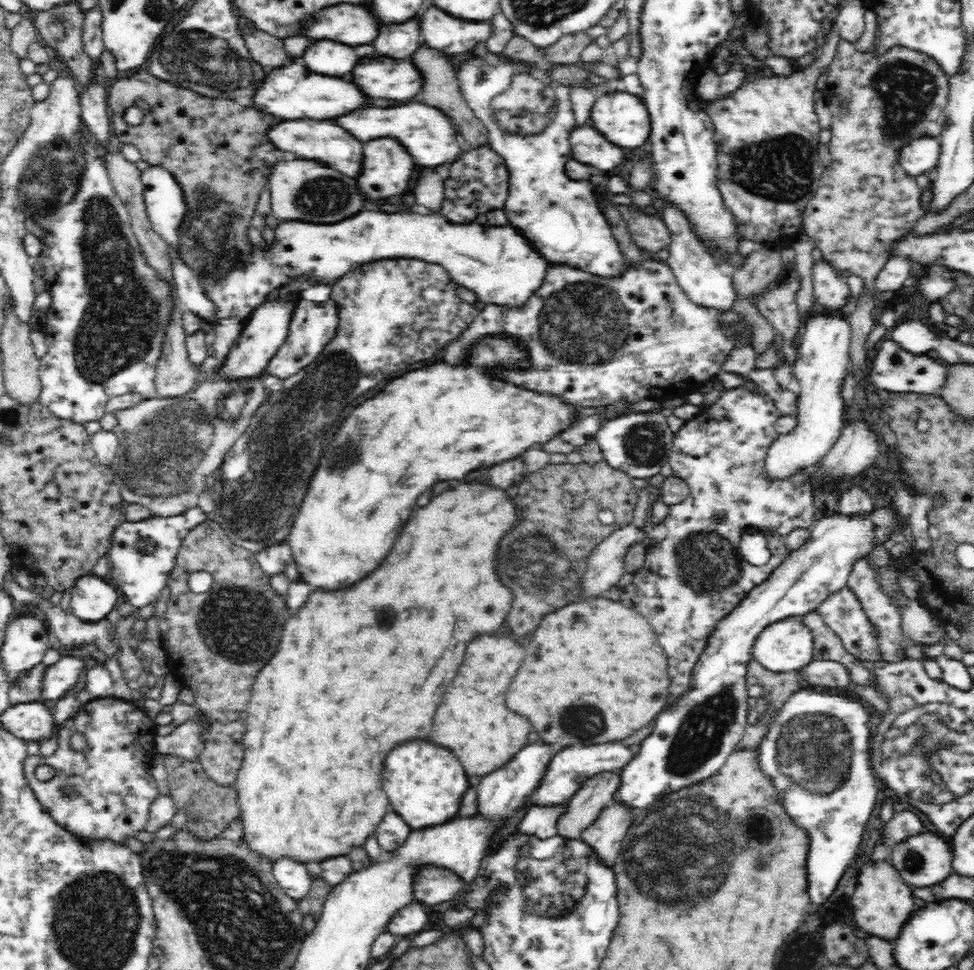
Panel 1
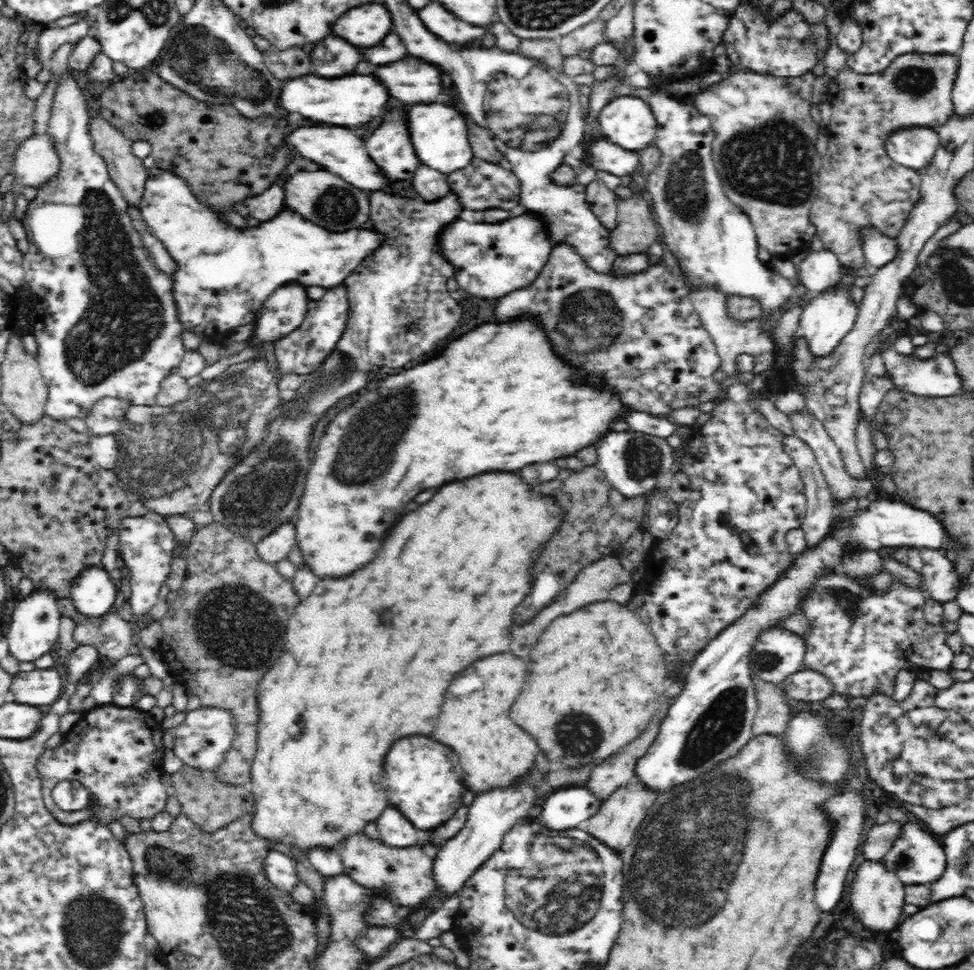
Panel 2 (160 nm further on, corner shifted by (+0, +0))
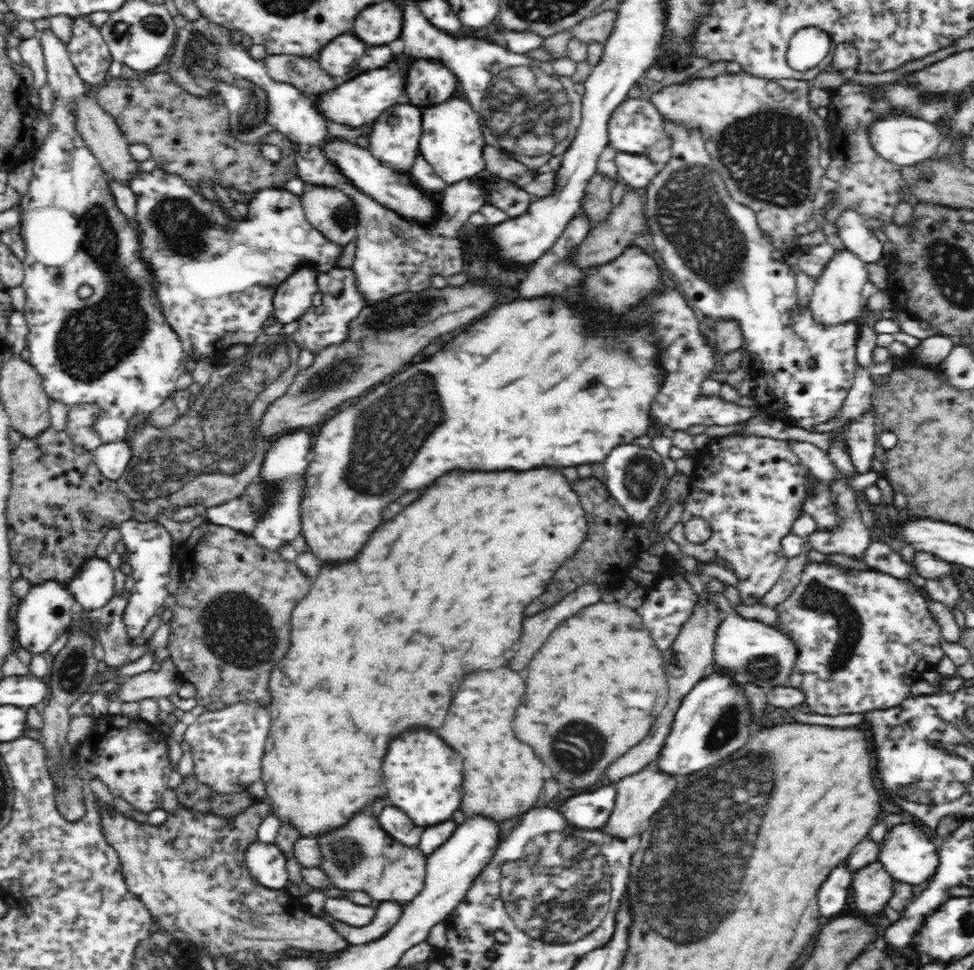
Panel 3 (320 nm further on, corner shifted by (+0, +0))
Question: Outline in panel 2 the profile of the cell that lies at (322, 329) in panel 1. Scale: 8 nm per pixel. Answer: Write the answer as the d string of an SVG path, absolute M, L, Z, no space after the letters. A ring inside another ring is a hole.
M344 283L326 289L320 300L309 300L304 322L278 342L273 342L280 372L304 375L312 373L316 366L327 360L330 352L336 348L338 340L346 330L348 314L349 304Z

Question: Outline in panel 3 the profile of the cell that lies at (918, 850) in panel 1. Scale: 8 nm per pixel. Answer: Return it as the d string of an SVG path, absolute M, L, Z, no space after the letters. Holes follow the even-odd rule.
M898 824L898 826L887 829L887 833L881 842L878 861L882 863L888 874L891 874L895 880L911 884L915 887L923 887L936 874L940 864L937 852L937 843L923 826Z

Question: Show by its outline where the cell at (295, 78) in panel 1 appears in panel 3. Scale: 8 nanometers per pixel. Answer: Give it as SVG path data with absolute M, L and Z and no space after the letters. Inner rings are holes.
M392 60L386 68L370 70L368 74L360 74L346 84L342 84L338 90L332 90L330 94L316 95L314 106L325 117L326 121L337 122L354 128L360 128L365 124L374 122L386 108L394 106L404 98L404 78L408 78L408 66L412 60Z

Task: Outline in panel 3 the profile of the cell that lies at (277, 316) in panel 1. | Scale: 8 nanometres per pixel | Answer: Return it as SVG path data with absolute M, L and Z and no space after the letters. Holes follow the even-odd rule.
M308 265L293 270L293 273L280 283L272 300L274 318L288 324L292 320L298 320L306 310L311 310L313 296L319 290L316 278L316 269L308 268Z

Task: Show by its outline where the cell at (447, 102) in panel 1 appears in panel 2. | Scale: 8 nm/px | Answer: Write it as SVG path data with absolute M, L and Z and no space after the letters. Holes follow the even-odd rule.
M448 91L447 94L448 98L450 99L448 101L448 104L450 104L450 106L453 106L453 109L457 110L458 113L462 115L462 118L465 118L469 133L468 141L469 145L472 148L473 156L475 158L481 158L488 163L502 165L509 169L509 164L506 162L506 159L502 157L500 151L498 151L498 146L496 145L491 132L476 125L476 122L470 119L468 112L464 111L462 102L452 96L452 93L450 93L450 91Z

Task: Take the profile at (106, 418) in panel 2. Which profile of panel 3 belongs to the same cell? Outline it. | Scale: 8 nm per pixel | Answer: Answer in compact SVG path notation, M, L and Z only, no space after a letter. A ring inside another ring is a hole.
M79 404L68 406L65 431L86 450L96 450L103 442L93 430L93 424L101 413L97 404Z

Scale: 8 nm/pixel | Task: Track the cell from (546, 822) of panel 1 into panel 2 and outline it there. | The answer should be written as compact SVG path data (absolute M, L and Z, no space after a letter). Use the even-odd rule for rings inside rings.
M588 787L559 788L546 799L537 820L550 830L565 831L592 818L602 803Z

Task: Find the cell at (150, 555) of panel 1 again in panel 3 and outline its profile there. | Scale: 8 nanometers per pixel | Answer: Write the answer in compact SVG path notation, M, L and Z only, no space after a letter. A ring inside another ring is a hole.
M128 519L119 526L122 540L126 544L128 564L132 568L131 577L136 581L132 595L128 599L128 605L124 610L124 624L129 639L132 641L144 630L146 623L156 611L164 605L169 596L168 585L170 584L170 565L174 559L172 537L166 528L157 521L140 522Z

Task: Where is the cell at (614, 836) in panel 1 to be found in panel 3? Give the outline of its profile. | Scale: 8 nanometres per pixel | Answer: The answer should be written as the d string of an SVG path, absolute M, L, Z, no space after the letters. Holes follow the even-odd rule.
M656 760L645 766L639 773L621 778L614 783L616 789L614 810L612 810L608 822L600 829L604 829L604 833L620 839L632 838L632 836L636 838L640 834L642 822L652 818L652 814L656 814L656 811L660 810L662 803L672 794L676 786L676 777L656 769Z

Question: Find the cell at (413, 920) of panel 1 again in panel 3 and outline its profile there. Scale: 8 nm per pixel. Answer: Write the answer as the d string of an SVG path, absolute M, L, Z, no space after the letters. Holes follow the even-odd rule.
M328 897L323 910L332 918L356 927L370 924L376 912L376 908L371 905L358 905L348 899L338 897Z

